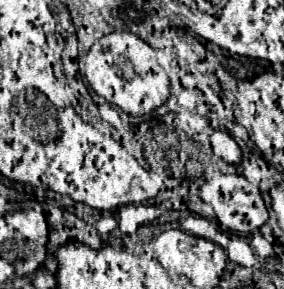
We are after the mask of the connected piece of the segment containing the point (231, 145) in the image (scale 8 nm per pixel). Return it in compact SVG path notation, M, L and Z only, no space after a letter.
M214 130L210 134L210 146L218 158L222 158L230 164L236 164L240 160L240 148L238 148L236 140L224 130Z

